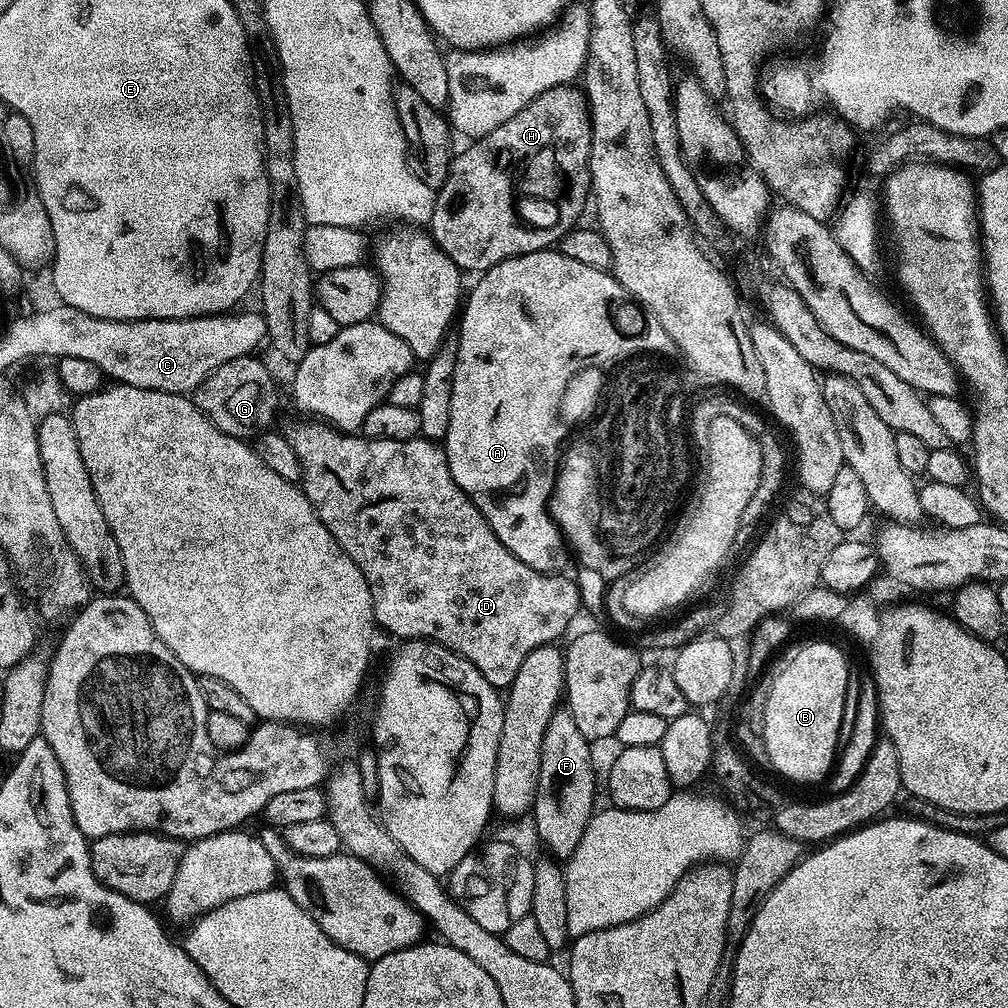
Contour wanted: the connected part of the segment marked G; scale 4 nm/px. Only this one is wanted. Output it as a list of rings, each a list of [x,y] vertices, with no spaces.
[[[253,354],[234,358],[218,370],[214,370],[196,387],[194,403],[210,423],[228,436],[241,438],[259,437],[273,427],[276,407],[280,404],[280,392],[276,389],[276,380],[272,372]]]

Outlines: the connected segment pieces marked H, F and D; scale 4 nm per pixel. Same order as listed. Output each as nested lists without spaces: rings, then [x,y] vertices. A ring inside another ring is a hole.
[[[563,84],[557,88],[546,90],[542,94],[538,94],[538,98],[534,98],[525,108],[518,110],[518,114],[514,114],[514,118],[510,118],[506,122],[502,122],[502,126],[498,126],[494,130],[490,130],[490,134],[473,139],[472,144],[465,152],[457,151],[452,158],[452,165],[448,167],[448,177],[444,185],[436,192],[436,201],[434,202],[434,214],[432,215],[432,223],[430,225],[430,235],[436,247],[445,252],[457,266],[460,267],[461,273],[477,272],[483,274],[492,271],[494,266],[503,264],[510,258],[515,256],[531,256],[533,254],[543,253],[548,248],[563,240],[567,232],[572,231],[576,220],[584,212],[584,207],[589,207],[590,193],[592,191],[592,175],[590,174],[590,146],[592,145],[592,117],[588,110],[588,98],[584,95],[579,87]],[[520,192],[525,192],[532,200],[552,200],[552,208],[556,211],[556,225],[553,228],[522,228],[519,226],[520,220],[516,217],[516,199],[519,198]]]
[[[567,710],[556,711],[550,726],[546,726],[546,738],[542,738],[542,766],[530,816],[536,819],[536,836],[548,847],[547,855],[560,862],[567,861],[578,850],[578,842],[582,842],[593,814],[598,783],[591,768],[590,752],[590,741],[574,726],[571,714]]]
[[[310,422],[310,425],[296,428],[290,432],[290,439],[294,446],[294,454],[298,454],[298,462],[302,462],[302,474],[304,479],[302,487],[308,501],[316,507],[320,513],[322,522],[330,534],[334,534],[334,542],[350,554],[354,566],[362,570],[366,578],[366,586],[370,590],[372,599],[372,615],[375,623],[380,624],[392,636],[401,636],[401,641],[430,640],[433,644],[440,644],[444,648],[457,652],[462,658],[466,658],[476,667],[478,674],[486,678],[497,690],[506,690],[518,678],[518,666],[526,662],[526,654],[543,644],[551,644],[559,641],[559,636],[572,624],[576,611],[581,611],[579,590],[576,588],[575,579],[564,574],[549,574],[539,572],[526,562],[522,562],[504,545],[494,534],[494,530],[486,522],[486,518],[474,506],[472,499],[462,491],[458,482],[454,482],[454,474],[450,474],[448,456],[439,443],[417,438],[414,440],[369,440],[363,434],[342,433],[334,428],[318,423]]]

